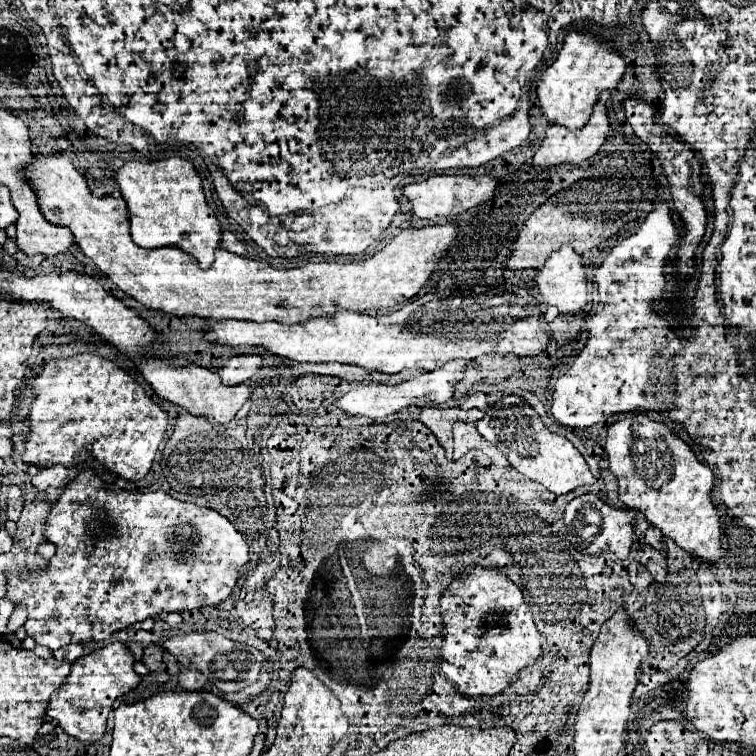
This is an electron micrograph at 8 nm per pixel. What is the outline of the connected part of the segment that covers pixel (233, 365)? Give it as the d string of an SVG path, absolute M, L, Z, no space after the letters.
M235 355L225 363L225 367L219 371L219 375L221 375L223 383L239 385L239 383L245 383L247 379L255 377L261 367L263 367L261 355Z

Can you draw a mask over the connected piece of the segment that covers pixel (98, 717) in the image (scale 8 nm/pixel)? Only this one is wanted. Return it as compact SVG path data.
M121 641L109 643L89 655L81 655L73 665L71 673L65 677L57 695L51 695L47 705L47 715L57 719L65 733L73 735L83 743L95 743L103 737L107 727L107 713L115 699L123 697L127 691L135 689L139 675L133 669L135 655Z

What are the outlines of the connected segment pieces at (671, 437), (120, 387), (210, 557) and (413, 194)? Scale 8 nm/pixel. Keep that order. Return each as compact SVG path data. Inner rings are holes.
M639 411L623 413L619 421L607 425L605 451L609 455L609 469L619 481L619 499L627 507L641 511L653 527L659 527L665 537L671 537L679 547L683 547L691 555L707 563L715 563L721 557L719 515L711 501L715 475L695 457L693 449L675 433L671 423L653 421L647 417L647 413Z
M79 353L67 359L47 361L43 373L33 383L33 393L35 399L29 413L31 433L23 453L25 463L39 467L61 463L65 467L73 467L77 463L85 463L89 457L95 457L109 471L115 471L127 481L139 481L147 475L159 443L165 437L169 417L153 399L145 395L145 391L141 391L141 385L133 379L133 375L117 367L115 361L93 353Z
M83 467L83 471L63 487L45 519L43 535L55 543L57 553L43 571L31 571L27 567L7 575L7 599L13 601L13 605L27 607L29 615L23 625L27 637L53 651L67 643L107 641L115 631L127 629L137 621L141 623L147 617L157 617L163 611L181 613L217 605L231 595L241 577L241 569L249 561L247 541L219 511L179 501L165 491L139 493L111 489L91 467ZM95 515L109 527L101 527L99 533L93 531L91 521Z
M435 175L421 183L411 183L403 189L403 195L413 205L413 215L419 219L435 219L449 217L457 213L465 213L471 207L477 207L489 199L493 199L499 181L493 177L469 177L469 175Z

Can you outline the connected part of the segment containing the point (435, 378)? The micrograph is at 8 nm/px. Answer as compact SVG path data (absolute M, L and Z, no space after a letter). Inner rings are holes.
M455 359L455 361L449 361L445 367L441 369L435 369L435 371L429 371L429 373L423 373L415 379L409 379L409 381L403 381L403 383L397 383L397 385L385 385L385 383L357 383L349 393L345 393L339 401L337 401L337 407L341 411L345 411L347 415L353 415L353 417L371 417L371 419L381 419L381 417L387 417L391 413L397 413L399 409L403 407L409 407L409 405L417 405L417 407L423 407L427 403L435 403L435 405L441 405L445 401L449 401L453 397L453 391L455 391L455 383L463 379L463 371L465 371L465 365L469 361L465 359Z

